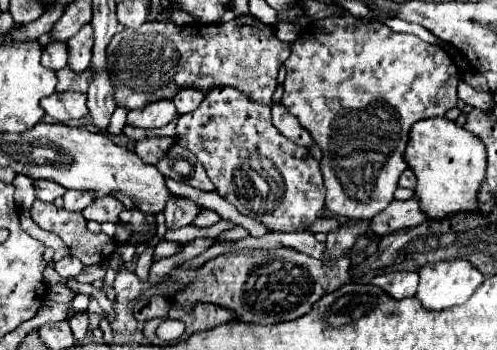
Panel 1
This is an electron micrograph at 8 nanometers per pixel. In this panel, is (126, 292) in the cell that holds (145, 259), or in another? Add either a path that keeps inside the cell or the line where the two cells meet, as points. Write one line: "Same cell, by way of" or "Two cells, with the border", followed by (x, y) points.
Two cells, with the border (133, 268), (134, 273), (136, 274), (136, 276), (138, 276), (141, 282), (145, 283), (148, 281)

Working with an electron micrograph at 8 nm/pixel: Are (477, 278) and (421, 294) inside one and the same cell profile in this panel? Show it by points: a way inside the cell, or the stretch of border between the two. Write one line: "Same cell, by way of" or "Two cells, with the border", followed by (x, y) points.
Same cell, by way of (465, 286)

